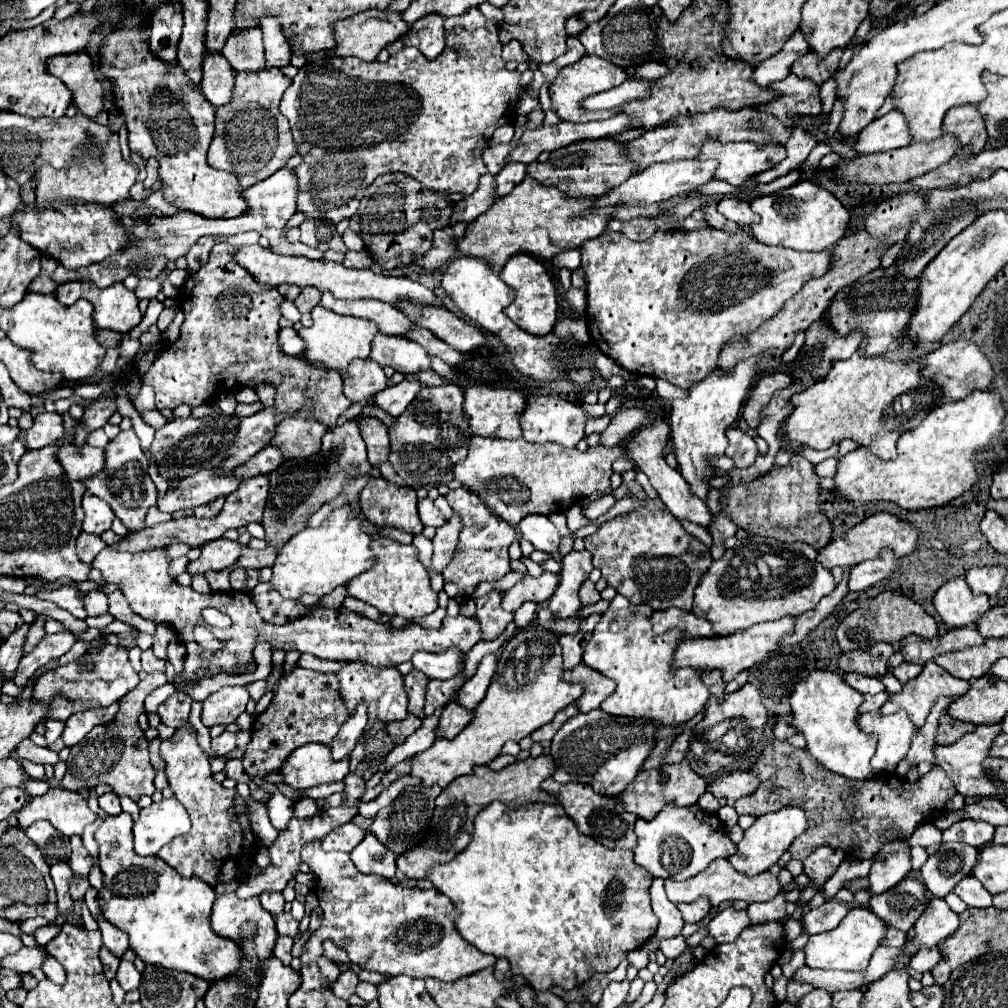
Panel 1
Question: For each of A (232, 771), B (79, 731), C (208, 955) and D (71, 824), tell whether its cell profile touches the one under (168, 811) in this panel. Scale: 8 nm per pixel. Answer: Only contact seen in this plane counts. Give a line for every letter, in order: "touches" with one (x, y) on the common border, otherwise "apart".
A: apart
B: apart
C: touches (133, 845)
D: apart

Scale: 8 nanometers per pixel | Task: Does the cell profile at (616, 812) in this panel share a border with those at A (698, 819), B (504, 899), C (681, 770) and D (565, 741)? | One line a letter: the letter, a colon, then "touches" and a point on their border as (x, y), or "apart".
A: touches (635, 834)
B: touches (590, 835)
C: touches (625, 809)
D: touches (583, 783)

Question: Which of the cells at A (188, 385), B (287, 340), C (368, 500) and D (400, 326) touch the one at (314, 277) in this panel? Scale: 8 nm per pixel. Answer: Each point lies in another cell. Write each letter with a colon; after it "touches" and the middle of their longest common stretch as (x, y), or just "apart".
A: touches (253, 275)
B: apart
C: apart
D: touches (360, 298)

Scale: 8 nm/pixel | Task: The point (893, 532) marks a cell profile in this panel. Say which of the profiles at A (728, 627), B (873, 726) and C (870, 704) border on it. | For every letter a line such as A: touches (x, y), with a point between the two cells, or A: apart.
A: touches (822, 565)
B: apart
C: apart

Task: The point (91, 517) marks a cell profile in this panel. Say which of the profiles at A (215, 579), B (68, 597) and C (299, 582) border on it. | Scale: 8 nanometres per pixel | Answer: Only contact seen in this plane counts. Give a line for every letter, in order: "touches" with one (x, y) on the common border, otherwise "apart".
A: apart
B: apart
C: apart

